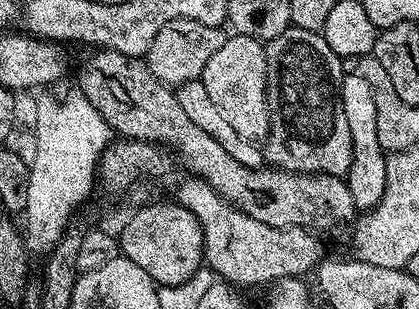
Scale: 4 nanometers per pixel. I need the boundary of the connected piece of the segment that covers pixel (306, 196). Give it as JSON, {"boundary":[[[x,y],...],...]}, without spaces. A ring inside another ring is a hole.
{"boundary":[[[101,49],[94,57],[85,61],[81,69],[81,85],[79,92],[95,107],[103,119],[107,119],[110,130],[125,139],[138,141],[152,141],[175,154],[176,160],[181,161],[190,170],[192,176],[200,177],[209,184],[223,199],[227,199],[237,209],[241,209],[251,219],[259,219],[259,223],[267,223],[271,227],[284,229],[286,225],[298,225],[301,229],[337,229],[340,225],[348,226],[358,216],[357,201],[349,190],[348,180],[345,177],[332,177],[326,173],[288,173],[285,169],[276,167],[262,167],[252,169],[227,155],[207,131],[203,131],[179,107],[176,92],[170,86],[163,84],[150,71],[149,66],[139,57],[128,57],[114,49]]]}

